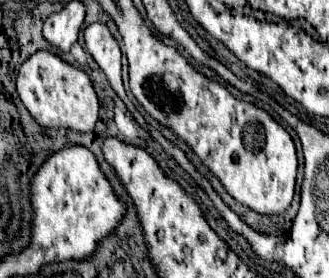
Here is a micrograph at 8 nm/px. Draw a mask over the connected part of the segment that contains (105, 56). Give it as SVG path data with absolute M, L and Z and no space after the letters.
M103 23L89 25L85 29L85 45L87 45L87 51L91 53L91 57L97 61L97 65L107 75L115 93L127 103L129 99L125 97L122 81L122 52L115 37L111 35L111 31Z

